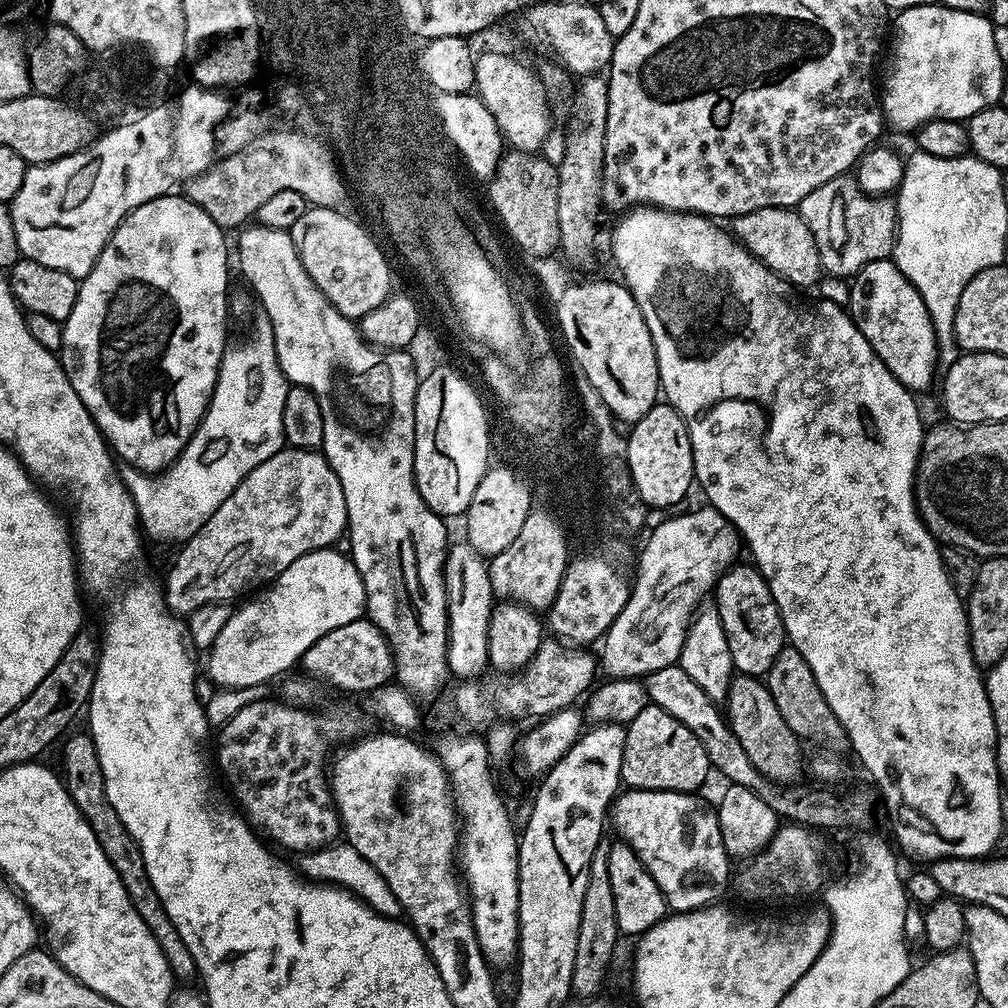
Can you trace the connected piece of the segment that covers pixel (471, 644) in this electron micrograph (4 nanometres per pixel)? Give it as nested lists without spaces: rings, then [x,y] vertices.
[[[467,542],[453,543],[444,563],[444,585],[448,603],[448,670],[456,678],[483,677],[489,671],[488,631],[494,607],[494,589],[490,586],[485,557]]]

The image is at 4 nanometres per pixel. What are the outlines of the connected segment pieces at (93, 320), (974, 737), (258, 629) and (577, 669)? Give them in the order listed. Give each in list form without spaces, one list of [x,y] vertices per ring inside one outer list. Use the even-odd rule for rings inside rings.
[[[169,194],[166,196],[153,196],[142,206],[135,208],[128,217],[126,217],[118,227],[114,230],[114,234],[108,239],[108,244],[102,250],[102,254],[98,258],[98,262],[94,262],[94,266],[90,270],[90,274],[85,276],[83,280],[79,281],[76,290],[76,301],[74,302],[74,310],[70,310],[68,319],[63,321],[64,337],[62,338],[62,346],[58,353],[60,365],[64,367],[64,373],[70,378],[70,386],[74,386],[74,390],[78,394],[78,398],[82,398],[82,406],[86,406],[88,413],[94,418],[94,422],[100,428],[100,433],[103,434],[104,439],[108,441],[108,447],[125,465],[137,468],[140,472],[150,472],[159,474],[170,465],[182,454],[184,447],[188,445],[188,439],[194,434],[194,430],[200,424],[204,413],[208,411],[208,403],[212,401],[212,391],[216,385],[216,379],[220,373],[220,364],[224,361],[224,353],[228,340],[228,323],[230,317],[228,314],[228,293],[230,291],[230,283],[228,284],[228,252],[230,256],[230,248],[224,245],[224,236],[226,236],[225,229],[219,228],[214,222],[214,218],[210,218],[210,214],[206,214],[204,210],[199,208],[196,204],[190,202],[183,195],[176,196],[177,194]]]
[[[637,206],[625,211],[617,220],[620,221],[617,222],[616,229],[612,232],[612,256],[616,259],[617,270],[620,271],[619,279],[630,290],[630,294],[634,294],[634,302],[638,302],[638,310],[642,310],[642,318],[646,318],[646,326],[650,330],[650,338],[654,342],[654,350],[658,358],[660,387],[663,399],[671,404],[673,408],[676,408],[678,414],[689,422],[702,419],[707,412],[712,412],[715,408],[718,415],[724,416],[724,425],[695,423],[691,425],[690,442],[692,443],[692,457],[694,458],[695,483],[698,485],[698,488],[700,484],[701,490],[704,491],[704,496],[708,499],[705,501],[725,516],[728,522],[733,524],[736,527],[736,531],[740,533],[741,541],[746,545],[746,552],[752,555],[750,557],[751,563],[762,574],[762,578],[766,582],[766,586],[778,606],[778,614],[784,623],[784,635],[787,643],[794,650],[798,650],[798,654],[802,654],[802,658],[806,658],[806,666],[810,666],[810,670],[814,670],[814,682],[818,682],[818,690],[822,690],[822,698],[826,698],[830,710],[834,712],[834,718],[838,718],[838,722],[844,727],[844,735],[847,743],[852,743],[852,748],[856,751],[856,756],[860,759],[861,766],[872,775],[872,780],[876,783],[876,788],[880,791],[880,796],[884,799],[884,804],[888,807],[888,812],[892,815],[893,822],[897,824],[897,841],[895,840],[895,843],[897,845],[900,843],[906,851],[913,852],[916,856],[925,856],[925,861],[928,862],[941,860],[947,856],[961,856],[967,860],[979,860],[991,857],[995,853],[992,851],[995,850],[996,843],[1000,840],[1000,835],[1004,832],[1004,804],[1000,801],[1002,781],[1000,779],[1000,771],[998,770],[998,762],[996,761],[994,710],[990,706],[990,698],[988,697],[988,689],[985,677],[982,675],[982,669],[976,663],[972,647],[970,646],[968,614],[965,601],[954,590],[954,586],[948,577],[948,571],[945,570],[944,563],[940,557],[941,545],[930,534],[928,527],[924,525],[924,520],[914,503],[916,463],[920,457],[920,447],[924,441],[924,433],[926,431],[926,424],[920,421],[920,408],[916,405],[917,397],[909,392],[906,386],[902,386],[902,382],[898,382],[898,378],[894,378],[890,374],[890,370],[882,362],[882,358],[878,358],[878,354],[872,349],[870,342],[866,342],[862,330],[853,322],[851,315],[843,307],[821,298],[816,300],[817,304],[807,304],[806,301],[800,300],[801,293],[793,285],[780,277],[774,270],[767,268],[754,254],[747,252],[727,227],[719,228],[716,225],[719,223],[715,219],[706,216],[697,216],[695,212],[667,212],[665,208]],[[756,404],[761,404],[768,411],[768,436],[756,436]]]
[[[330,547],[302,554],[263,591],[248,598],[253,600],[245,599],[245,604],[229,615],[206,652],[206,674],[217,686],[249,688],[275,681],[291,673],[318,638],[365,615],[362,578],[352,559],[336,551]]]
[[[545,638],[538,646],[534,658],[530,658],[530,662],[521,672],[515,675],[489,675],[484,692],[492,699],[493,710],[500,715],[497,717],[507,718],[512,722],[519,721],[519,716],[543,718],[575,705],[580,692],[587,693],[593,687],[592,679],[595,678],[596,672],[598,676],[597,657],[588,652],[591,651],[569,646],[555,638]]]

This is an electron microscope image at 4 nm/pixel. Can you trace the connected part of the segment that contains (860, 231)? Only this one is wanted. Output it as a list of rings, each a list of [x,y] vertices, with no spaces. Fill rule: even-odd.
[[[845,174],[818,186],[818,190],[810,190],[806,198],[798,206],[798,211],[810,226],[810,234],[814,234],[814,242],[818,246],[818,258],[821,269],[829,276],[851,278],[862,266],[870,262],[889,259],[892,248],[896,244],[896,205],[887,195],[869,196],[859,187],[851,175]]]

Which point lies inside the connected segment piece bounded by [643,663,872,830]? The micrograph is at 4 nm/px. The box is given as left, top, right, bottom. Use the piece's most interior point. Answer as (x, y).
(673, 690)

